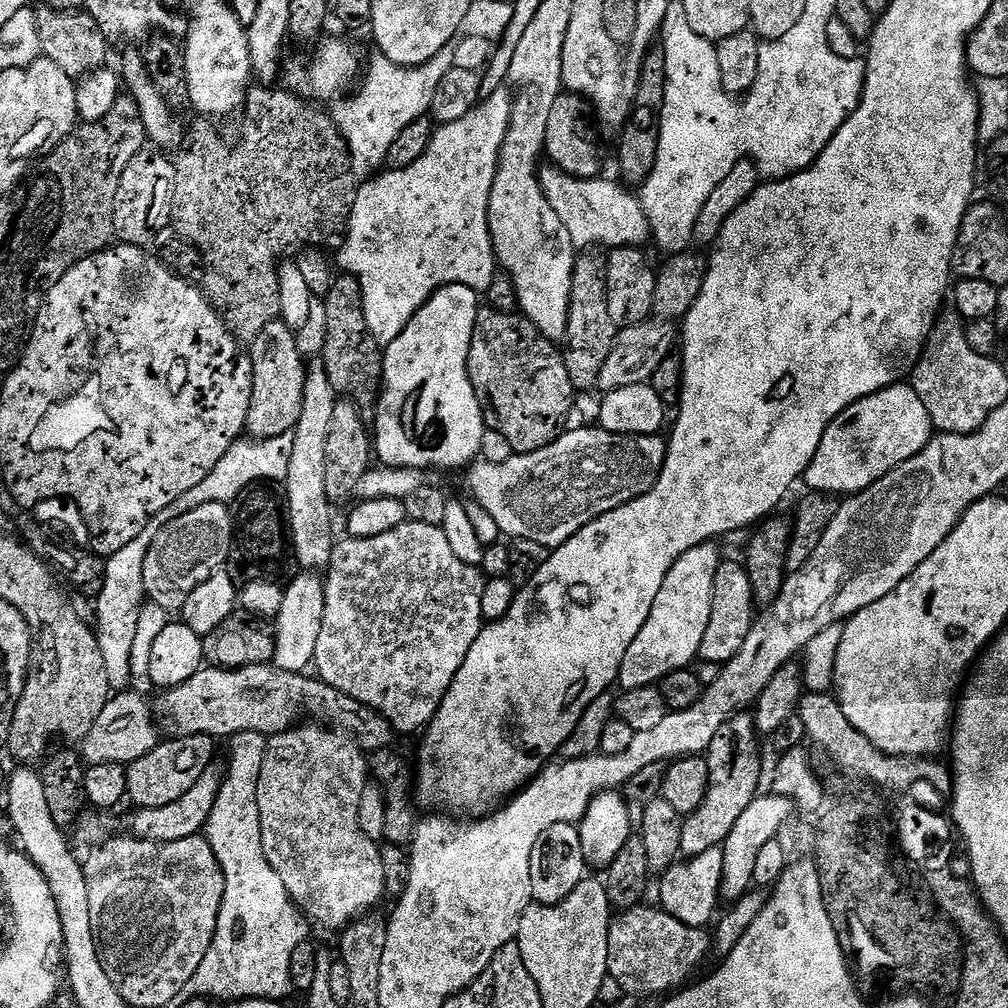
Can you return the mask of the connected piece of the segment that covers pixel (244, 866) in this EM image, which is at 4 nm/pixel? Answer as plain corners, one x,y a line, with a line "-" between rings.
243,732
231,737
227,744
228,768
226,767
224,772
224,781
214,802
214,808
210,810
206,829
206,838
214,850
214,858
218,858
218,866
224,875
222,906
218,910
218,926
214,934
214,942
210,942
210,950
206,950
206,958
202,958
202,966
198,966
194,978
186,982
183,995
202,996
216,1002
219,1000
283,1001
284,995
293,991
290,978
290,954
294,954
294,946
305,943
309,939
310,924
304,913
293,904
286,886
282,886
282,878
274,874
262,850
262,822
258,818
258,778
262,774
262,762
268,740
257,732

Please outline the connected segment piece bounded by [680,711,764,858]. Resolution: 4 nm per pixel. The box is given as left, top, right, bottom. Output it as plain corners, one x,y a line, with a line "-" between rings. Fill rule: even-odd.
747,711
737,712
724,723
718,734
714,734
714,742
710,742
706,753
710,770
706,798
702,798
702,806
698,806
698,810
684,817
681,857
697,856
706,850
721,847
730,830
734,830
738,818
742,818
746,806
756,800
761,791
760,775
764,772
764,764
760,761
759,739
756,717

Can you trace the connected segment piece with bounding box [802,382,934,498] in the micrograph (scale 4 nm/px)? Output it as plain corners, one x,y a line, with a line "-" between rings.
901,382
886,390
878,390
878,394
870,394
842,410
842,414
838,414
838,418
826,426
826,434
822,434
822,442
818,442
818,450
804,472
803,483
808,483
807,487
813,492
831,494
836,498
854,496
878,482
878,478
885,476
892,468
914,458
914,454
921,452
933,435
930,414
926,414
926,406
922,406
922,398
918,398
911,383

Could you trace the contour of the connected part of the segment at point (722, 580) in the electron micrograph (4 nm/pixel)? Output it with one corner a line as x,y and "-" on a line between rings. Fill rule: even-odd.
721,559
718,574
714,574
714,598
710,610
710,626
706,626
706,635
702,637
699,659
705,664
728,664
746,646
746,638
758,615
758,605
752,587
750,574
739,559

